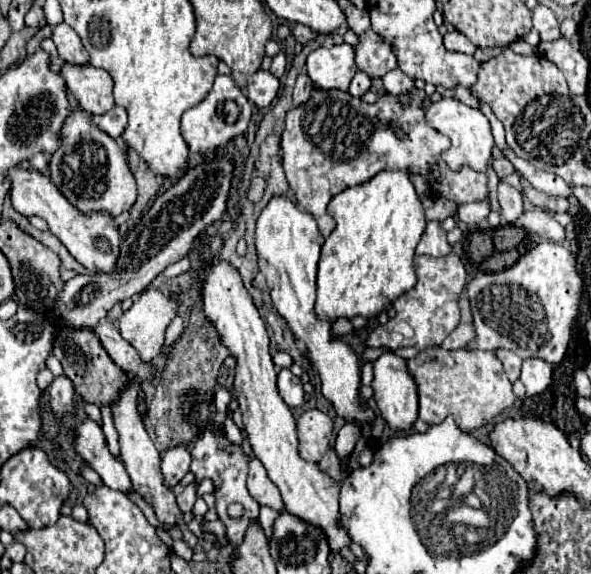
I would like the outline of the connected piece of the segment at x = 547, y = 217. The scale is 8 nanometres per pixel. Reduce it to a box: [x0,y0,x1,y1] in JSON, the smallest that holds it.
[520,209,566,243]

